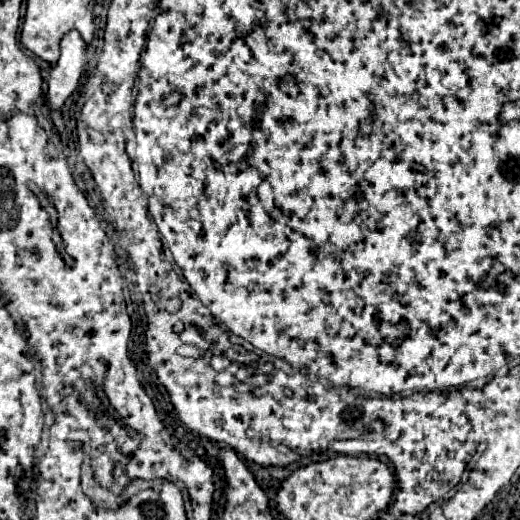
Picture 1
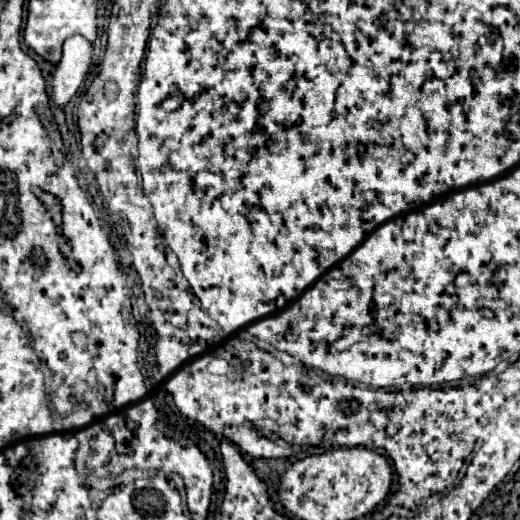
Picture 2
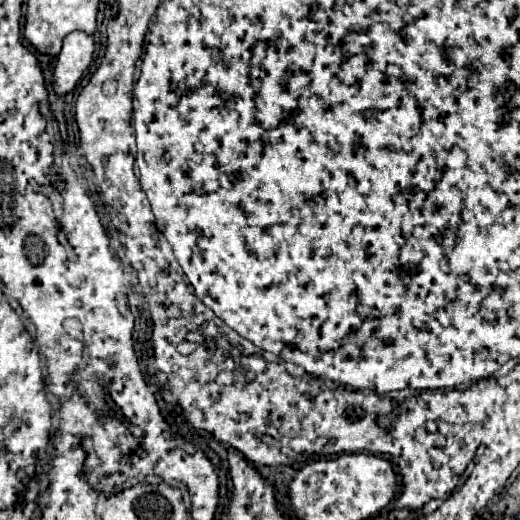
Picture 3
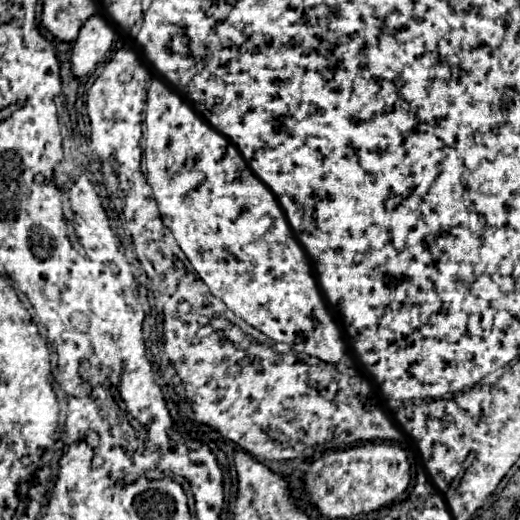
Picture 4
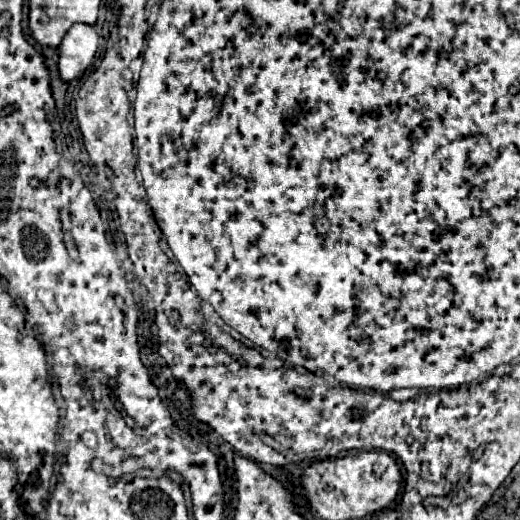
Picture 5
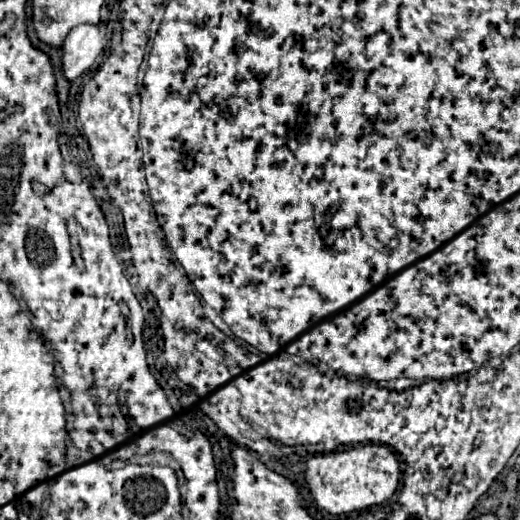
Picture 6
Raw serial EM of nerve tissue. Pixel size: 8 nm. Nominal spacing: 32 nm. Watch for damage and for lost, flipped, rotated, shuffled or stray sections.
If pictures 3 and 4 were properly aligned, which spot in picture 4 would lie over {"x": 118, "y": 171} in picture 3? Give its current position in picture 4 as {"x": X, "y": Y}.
{"x": 125, "y": 166}

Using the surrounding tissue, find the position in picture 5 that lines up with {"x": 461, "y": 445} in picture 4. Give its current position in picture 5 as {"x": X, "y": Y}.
{"x": 471, "y": 438}

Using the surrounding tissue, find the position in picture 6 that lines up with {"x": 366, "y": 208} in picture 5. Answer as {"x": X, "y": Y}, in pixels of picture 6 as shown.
{"x": 370, "y": 215}

